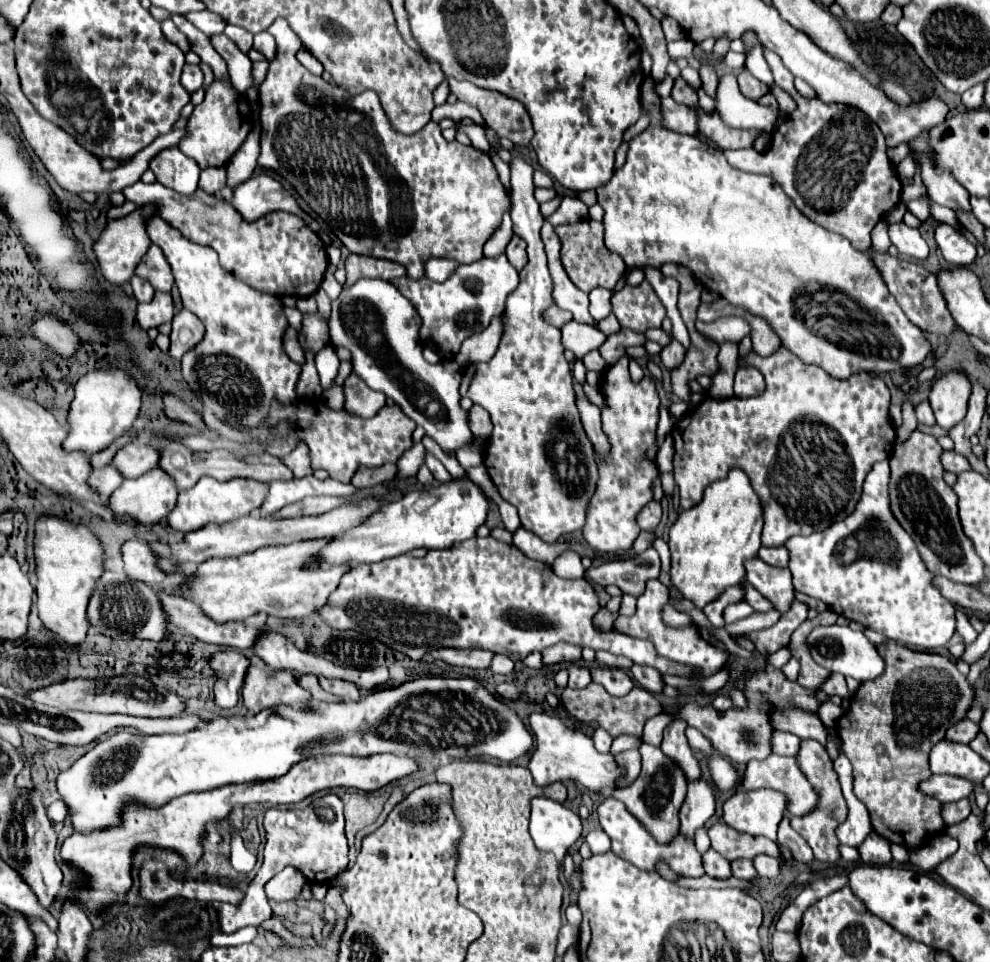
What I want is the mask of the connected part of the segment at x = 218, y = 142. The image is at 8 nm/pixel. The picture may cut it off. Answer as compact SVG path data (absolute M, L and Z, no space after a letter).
M212 82L212 86L206 90L204 102L194 108L186 124L186 136L180 140L178 148L190 158L194 158L200 168L224 166L242 146L250 130L250 106L244 94L236 92L228 82Z

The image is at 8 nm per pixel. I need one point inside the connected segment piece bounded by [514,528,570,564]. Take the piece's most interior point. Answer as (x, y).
(530, 544)

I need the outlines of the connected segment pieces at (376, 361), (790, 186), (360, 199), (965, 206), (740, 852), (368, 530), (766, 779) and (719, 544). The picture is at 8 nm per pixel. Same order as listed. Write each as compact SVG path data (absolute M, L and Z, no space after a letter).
M362 278L354 286L342 290L338 300L332 302L330 314L330 338L334 346L346 346L352 352L352 370L372 388L384 392L390 400L394 400L408 418L420 424L430 438L434 438L446 454L454 454L456 450L470 446L478 452L484 452L488 446L486 438L474 436L468 424L468 410L460 406L460 380L462 380L462 366L456 360L440 360L438 364L428 364L422 356L422 342L418 336L420 318L410 304L390 282L386 280L370 280Z
M764 48L764 58L774 74L776 86L784 88L798 104L798 108L776 128L772 134L772 144L766 152L758 154L754 148L742 148L742 150L726 150L724 156L728 162L744 172L752 174L764 174L774 178L782 190L792 198L792 202L816 224L820 224L826 230L838 232L844 238L852 242L852 246L860 252L868 250L870 246L870 230L878 220L886 216L898 202L900 202L900 190L902 182L898 174L894 172L892 162L886 156L886 144L884 144L884 134L872 122L864 112L858 108L848 108L846 104L826 104L820 98L804 98L796 88L794 88L794 76L790 70L784 68L780 62L778 54L772 54L772 50Z
M278 18L270 28L268 32L276 38L276 44L278 44L278 52L276 52L276 58L270 60L270 68L268 68L268 74L266 74L266 80L262 82L260 86L260 122L262 122L262 138L260 138L260 144L262 144L262 152L260 152L260 158L258 158L258 164L268 168L268 170L274 170L278 172L282 178L286 178L294 188L296 192L310 204L310 208L332 228L332 232L342 240L342 244L350 250L350 252L356 252L356 254L368 254L368 256L376 256L376 258L386 258L386 260L394 260L394 262L400 262L408 268L408 276L410 278L420 278L424 274L424 262L430 258L430 256L438 256L438 258L452 258L460 264L470 264L470 262L476 262L480 260L484 254L482 254L482 246L486 244L486 240L490 238L490 234L496 230L496 226L500 224L500 218L506 210L512 208L512 198L508 196L506 188L502 186L500 182L500 176L490 160L490 156L486 152L480 152L472 146L462 146L458 140L452 140L448 142L442 132L440 132L440 126L436 122L428 122L428 126L424 126L424 130L416 132L416 134L400 134L400 132L392 132L390 128L390 122L380 106L380 100L376 96L376 92L362 92L358 96L350 96L346 90L338 88L336 84L330 84L326 80L322 80L320 76L314 76L310 74L296 58L298 50L302 48L302 42L300 38L296 38L296 34L292 32L292 28L288 26L288 22L284 22L284 18Z
M926 132L916 136L912 142L908 142L910 148L914 148L920 154L920 170L922 170L922 180L928 188L928 196L932 202L940 206L948 206L952 210L972 210L970 208L970 194L948 174L936 174L932 154L926 142Z
M718 822L708 830L708 836L712 840L712 850L716 850L720 856L726 860L738 860L738 858L756 858L758 854L768 854L768 856L778 856L778 848L772 840L760 838L760 836L750 836L732 830L730 826Z
M468 478L450 480L430 490L416 490L406 494L400 502L382 506L378 512L364 518L362 524L352 526L342 536L334 536L316 554L316 566L330 564L364 564L380 562L384 558L406 554L414 548L450 548L456 542L474 536L476 528L484 524L488 512L488 498L480 486Z
M770 754L764 760L748 762L742 788L744 790L770 788L786 794L790 800L788 812L792 816L810 814L812 810L816 810L820 802L820 796L816 794L816 790L812 790L812 786L808 786L804 772L800 770L800 766L796 766L796 756L784 758L778 754Z
M730 470L724 480L710 484L704 498L694 508L680 512L670 528L670 582L684 600L690 600L698 610L714 602L728 586L744 580L744 560L754 558L760 548L762 508L748 476L742 470Z

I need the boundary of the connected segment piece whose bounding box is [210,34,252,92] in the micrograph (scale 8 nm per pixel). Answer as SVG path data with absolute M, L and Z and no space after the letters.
M224 34L210 36L210 40L212 46L218 50L218 54L222 54L222 58L228 64L232 86L236 86L236 90L240 92L246 92L246 88L252 86L252 62L248 54L240 52L230 38L224 38Z

